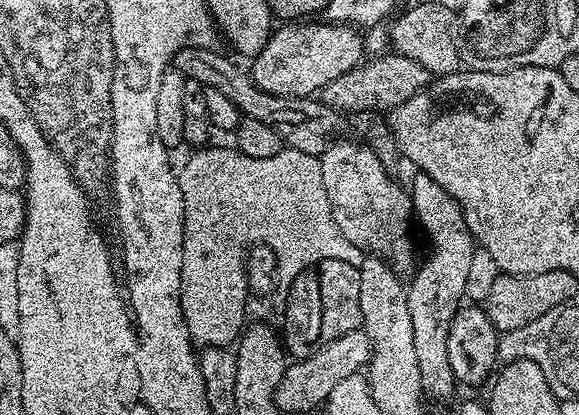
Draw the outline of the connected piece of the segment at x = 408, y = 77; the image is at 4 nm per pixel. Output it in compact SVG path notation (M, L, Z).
M390 51L370 60L374 61L367 60L347 74L341 75L340 78L332 79L320 90L320 100L330 109L341 111L343 114L344 112L366 113L374 108L389 111L430 86L431 73L424 67L420 67L420 63L416 63L414 59Z

